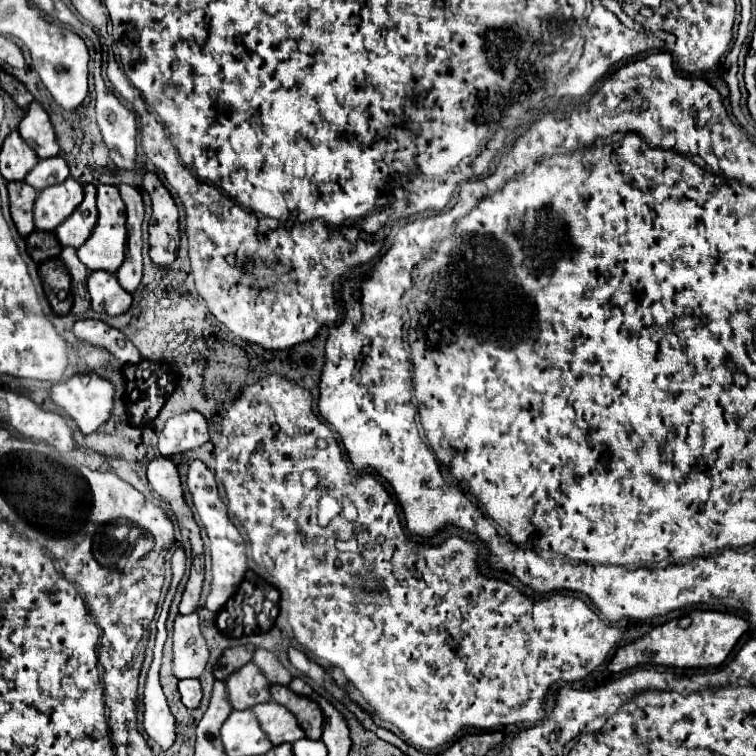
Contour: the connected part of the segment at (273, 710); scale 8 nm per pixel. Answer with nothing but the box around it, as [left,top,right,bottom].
[252,701,304,745]

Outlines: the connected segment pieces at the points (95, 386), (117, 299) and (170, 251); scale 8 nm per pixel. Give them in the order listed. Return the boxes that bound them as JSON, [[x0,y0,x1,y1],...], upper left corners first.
[[50,373,114,435],[88,271,132,315],[142,171,180,265]]

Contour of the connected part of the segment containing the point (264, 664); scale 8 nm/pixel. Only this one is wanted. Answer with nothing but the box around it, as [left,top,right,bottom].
[252,649,292,685]

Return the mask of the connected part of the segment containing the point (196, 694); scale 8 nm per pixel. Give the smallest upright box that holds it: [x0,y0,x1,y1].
[178,679,202,709]

